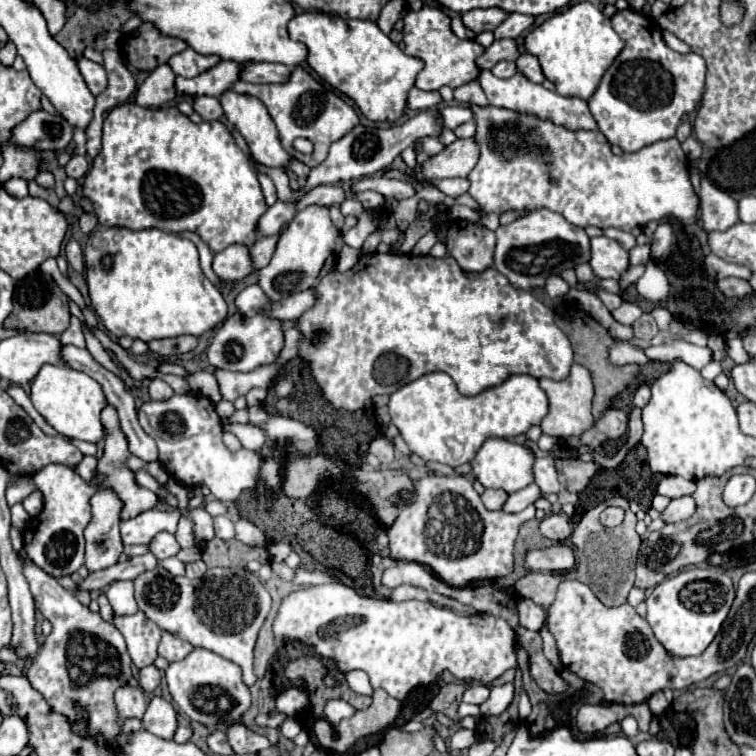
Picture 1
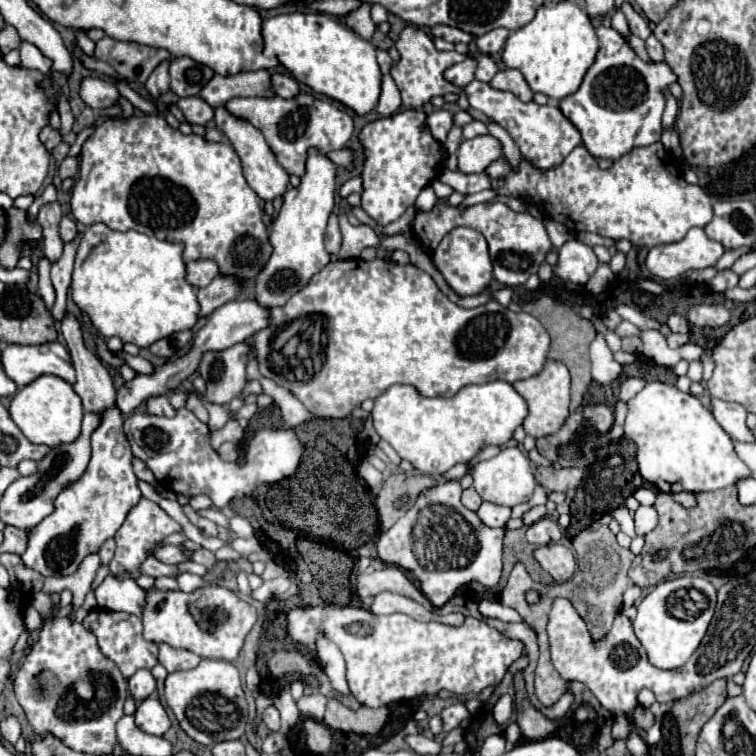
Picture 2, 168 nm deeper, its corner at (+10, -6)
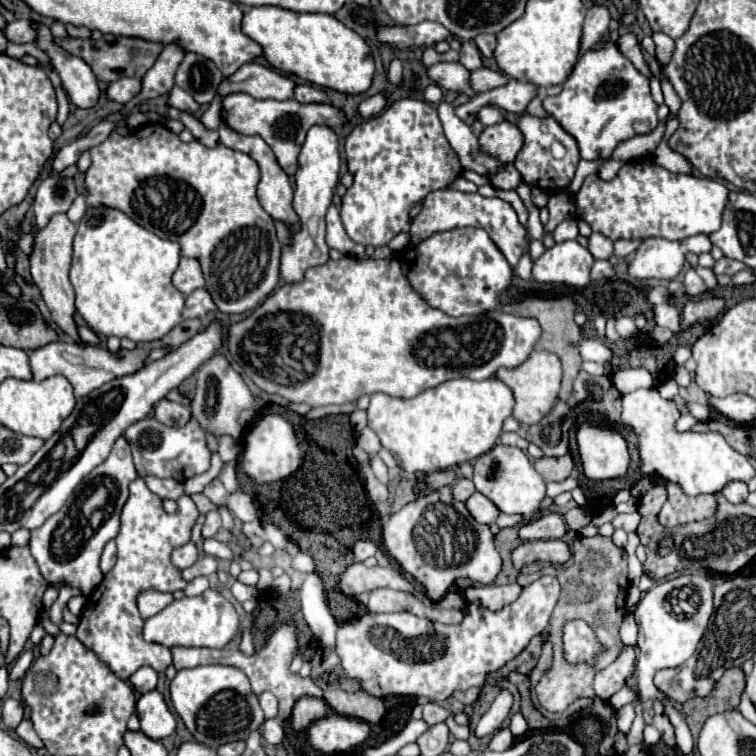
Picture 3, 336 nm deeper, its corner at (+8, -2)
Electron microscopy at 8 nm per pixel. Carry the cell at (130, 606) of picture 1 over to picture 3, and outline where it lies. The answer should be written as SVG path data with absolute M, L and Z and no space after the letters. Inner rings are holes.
M147 591L139 595L139 611L143 619L149 619L151 615L159 613L173 601L171 593L159 593L159 591Z

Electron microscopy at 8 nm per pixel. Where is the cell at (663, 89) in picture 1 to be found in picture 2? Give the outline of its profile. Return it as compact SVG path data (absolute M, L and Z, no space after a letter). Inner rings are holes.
M597 27L601 49L597 61L589 67L581 87L559 103L559 109L581 131L583 145L599 159L619 159L635 147L645 147L661 139L661 115L665 111L665 93L677 81L667 61L643 61L613 27Z

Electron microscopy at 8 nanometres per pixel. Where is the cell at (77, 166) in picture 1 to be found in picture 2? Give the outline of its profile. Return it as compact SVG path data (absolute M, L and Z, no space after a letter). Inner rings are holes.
M65 157L63 163L59 165L59 177L61 179L69 179L69 177L75 177L79 171L79 163L75 157Z

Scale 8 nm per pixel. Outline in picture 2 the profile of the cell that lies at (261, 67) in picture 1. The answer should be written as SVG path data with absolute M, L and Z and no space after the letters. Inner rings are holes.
M273 73L271 75L271 89L273 89L273 93L277 93L279 97L285 97L285 99L295 97L299 93L297 81L287 73Z

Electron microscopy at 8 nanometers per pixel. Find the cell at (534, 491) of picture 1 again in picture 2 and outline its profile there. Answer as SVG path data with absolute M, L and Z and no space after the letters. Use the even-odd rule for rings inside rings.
M483 503L481 509L477 511L477 515L489 527L503 527L511 517L511 509L501 507L501 505L493 505L493 503Z

